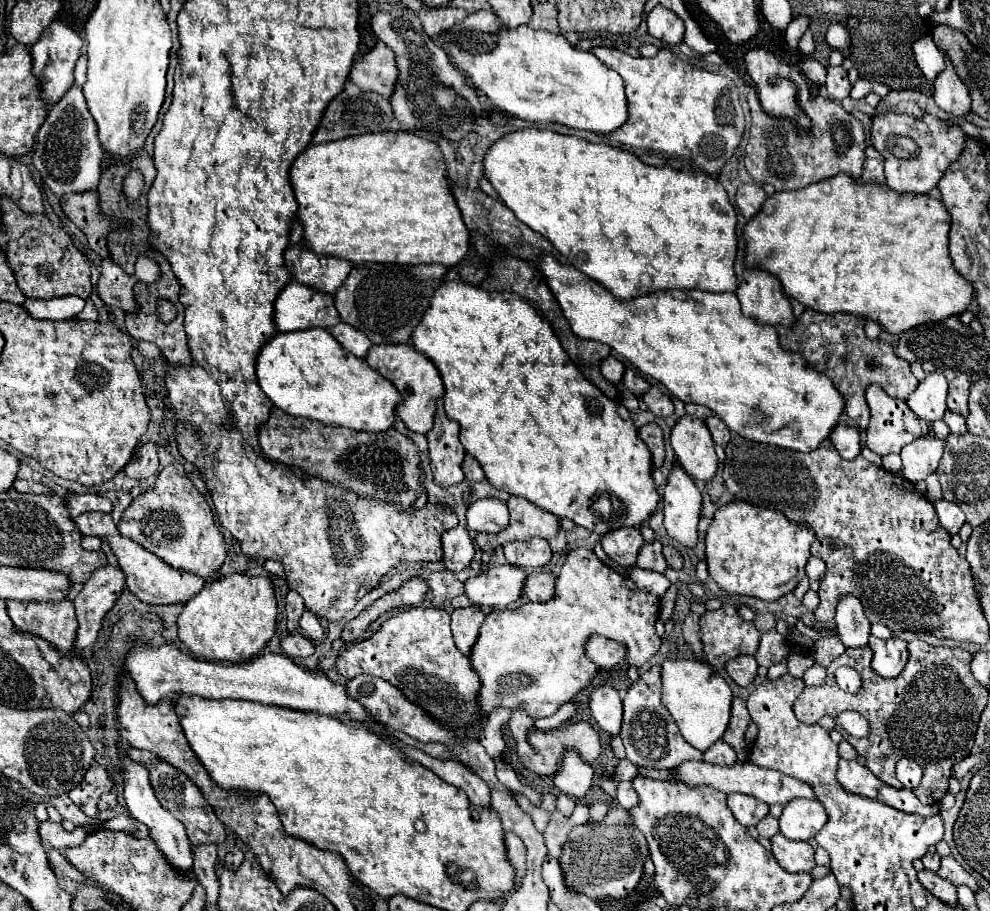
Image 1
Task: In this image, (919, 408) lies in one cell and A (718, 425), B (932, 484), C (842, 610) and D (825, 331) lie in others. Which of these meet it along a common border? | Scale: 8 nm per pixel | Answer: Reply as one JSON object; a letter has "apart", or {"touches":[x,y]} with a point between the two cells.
{"A":"apart","B":"apart","C":"apart","D":{"touches":[912,390]}}

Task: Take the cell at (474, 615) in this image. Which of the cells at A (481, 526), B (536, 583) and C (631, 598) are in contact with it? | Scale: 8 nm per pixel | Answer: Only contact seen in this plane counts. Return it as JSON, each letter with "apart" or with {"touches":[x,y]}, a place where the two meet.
{"A":"apart","B":"apart","C":{"touches":[477,636]}}

